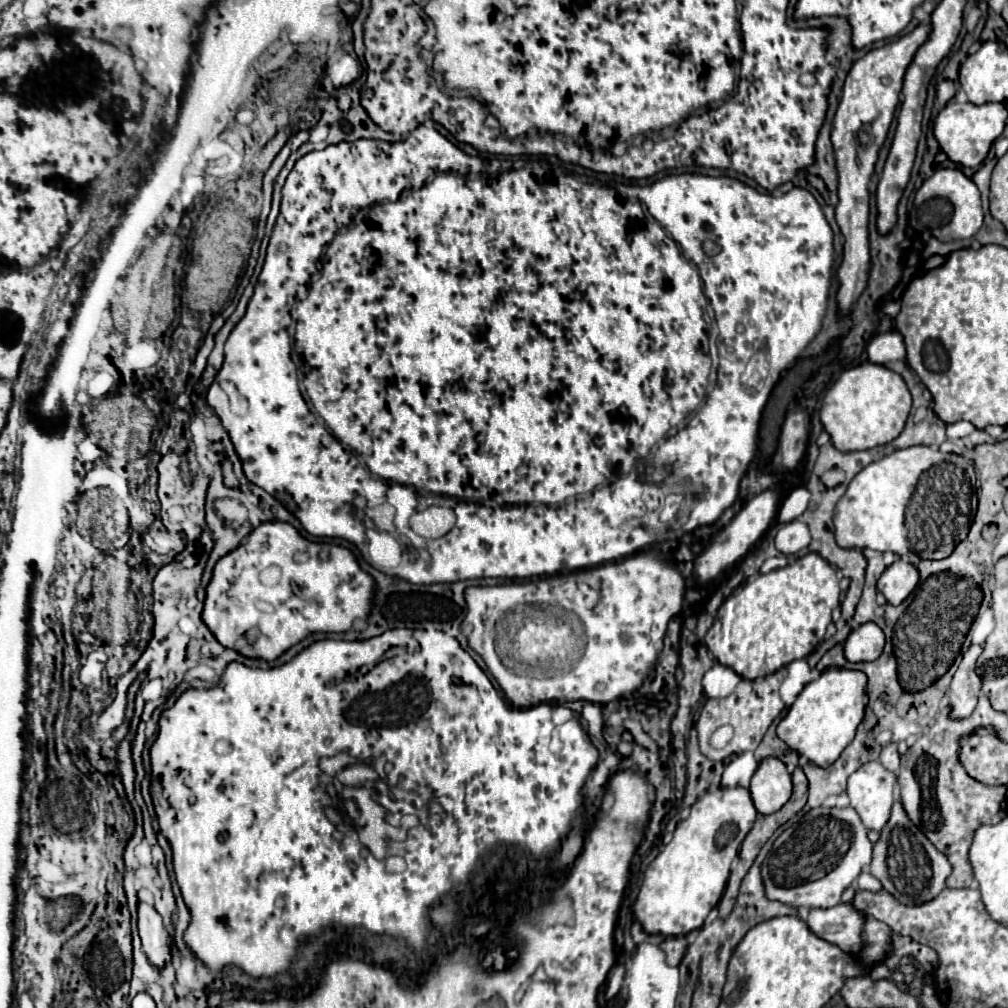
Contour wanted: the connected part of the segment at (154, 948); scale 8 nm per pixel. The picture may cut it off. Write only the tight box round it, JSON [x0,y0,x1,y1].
[138,902,170,966]

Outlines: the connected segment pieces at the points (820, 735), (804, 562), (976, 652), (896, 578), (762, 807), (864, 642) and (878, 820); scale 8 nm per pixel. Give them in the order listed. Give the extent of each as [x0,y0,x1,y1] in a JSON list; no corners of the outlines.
[[776,668,866,768],[704,552,840,680],[948,646,982,720],[878,560,920,606],[748,756,792,814],[844,622,884,662],[846,762,894,832]]

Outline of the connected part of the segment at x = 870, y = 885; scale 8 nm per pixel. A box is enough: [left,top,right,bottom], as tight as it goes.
[856,870,882,892]

